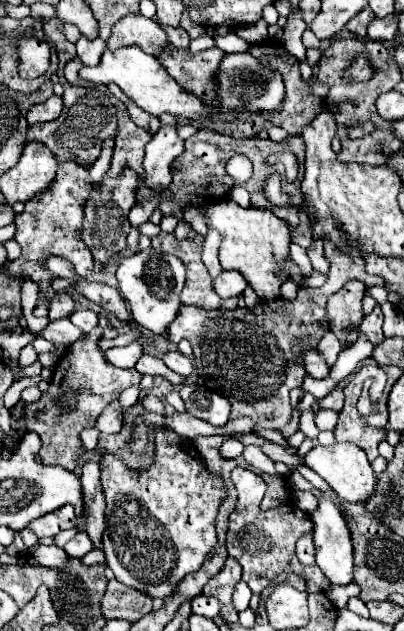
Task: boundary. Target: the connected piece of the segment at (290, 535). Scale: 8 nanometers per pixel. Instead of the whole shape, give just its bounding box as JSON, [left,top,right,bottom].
[226,503,326,593]

